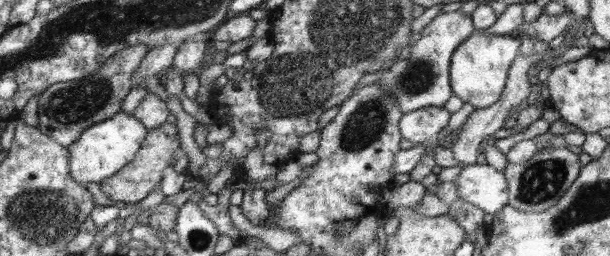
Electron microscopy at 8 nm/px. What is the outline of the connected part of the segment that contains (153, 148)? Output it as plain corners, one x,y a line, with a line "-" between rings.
166,121
161,126
149,130
144,145
135,158
120,172
110,176
110,179
102,181
100,183
101,190
114,201
123,201
127,204
136,204
142,201
158,187
158,183
164,175
164,169
170,167
170,161
178,147
180,147
180,141
178,141
178,133
176,133
173,123

